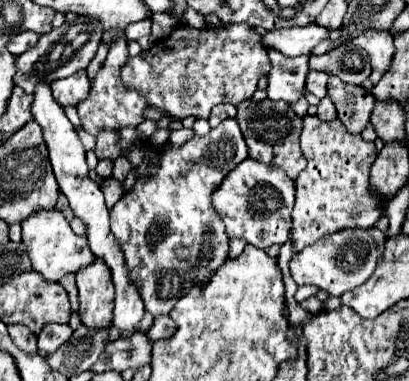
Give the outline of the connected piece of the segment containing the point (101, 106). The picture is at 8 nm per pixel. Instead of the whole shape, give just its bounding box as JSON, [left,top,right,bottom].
[77,36,149,136]

